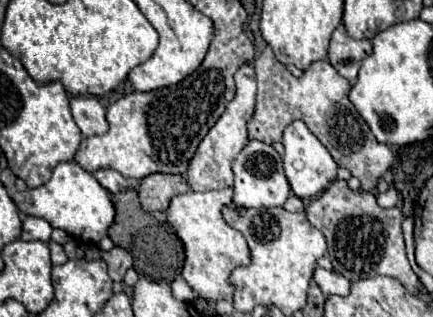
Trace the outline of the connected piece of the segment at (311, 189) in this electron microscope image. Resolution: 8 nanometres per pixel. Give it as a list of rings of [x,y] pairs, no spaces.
[[[295,120],[293,124],[289,124],[285,128],[285,132],[283,132],[283,146],[285,146],[285,154],[283,154],[285,176],[289,180],[289,186],[291,186],[293,194],[299,196],[301,200],[317,196],[319,192],[329,188],[329,184],[337,178],[337,164],[335,164],[335,160],[325,150],[325,146],[317,140],[317,136],[311,134],[309,128],[301,120]]]

